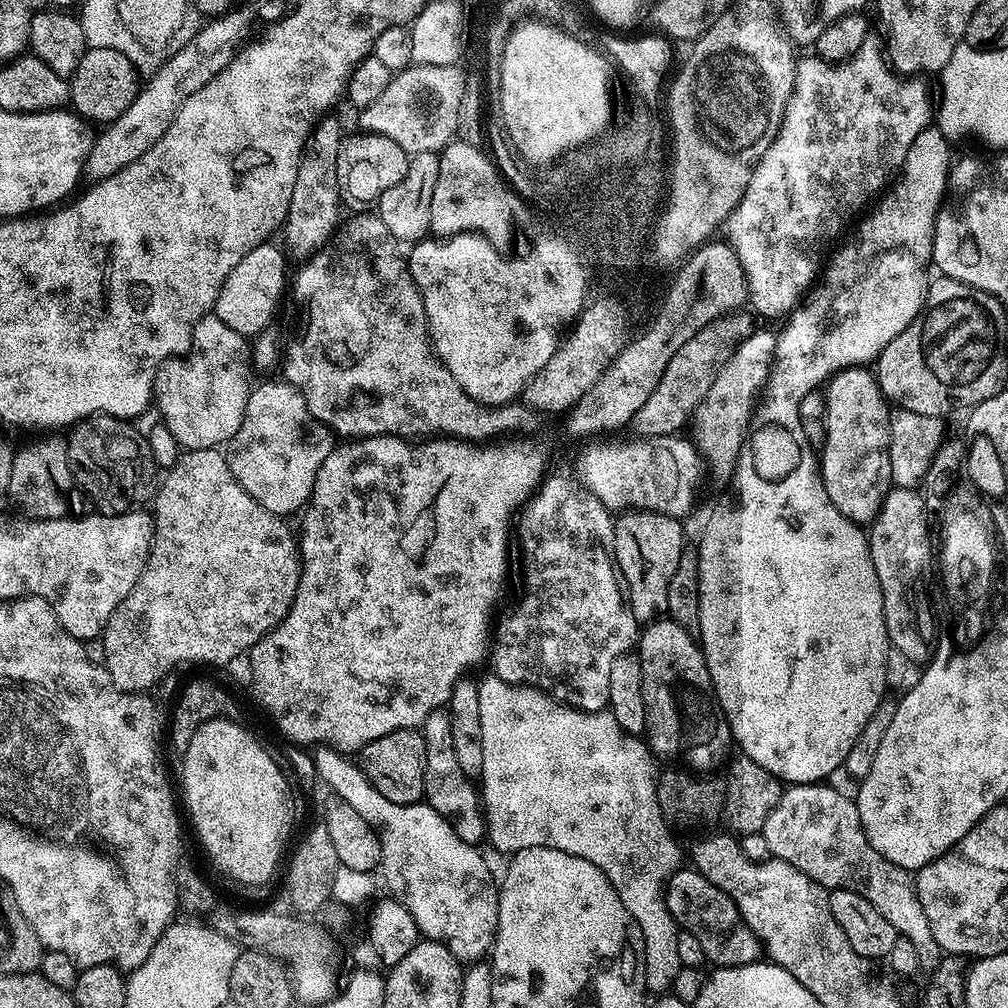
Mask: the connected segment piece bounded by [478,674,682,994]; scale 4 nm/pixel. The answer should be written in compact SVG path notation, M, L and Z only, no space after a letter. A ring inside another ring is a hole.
M488 674L485 680L479 681L478 703L482 713L482 770L478 777L482 785L482 807L486 813L486 836L500 852L515 854L530 847L546 847L554 850L562 850L566 854L572 854L574 858L584 858L586 862L592 862L606 874L606 878L618 890L618 898L622 898L622 906L632 915L633 922L640 928L644 939L644 986L649 993L664 994L671 989L674 974L682 967L678 958L678 925L676 919L670 914L670 910L664 901L664 889L666 881L673 872L681 867L680 848L672 837L673 829L669 821L658 806L658 794L656 793L656 781L658 779L657 761L643 739L633 738L618 726L618 718L614 718L611 710L605 710L591 714L578 712L545 696L543 692L527 686L517 686L502 682L495 674Z

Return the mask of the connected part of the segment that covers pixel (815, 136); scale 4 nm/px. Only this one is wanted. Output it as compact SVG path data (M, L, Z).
M861 50L847 62L834 67L830 67L824 62L811 64L810 61L804 59L797 63L796 85L792 91L791 99L788 100L788 106L784 111L778 134L770 146L770 150L766 152L760 163L756 165L752 178L738 202L738 206L728 215L726 221L726 229L728 228L727 243L731 244L734 251L738 254L740 265L744 270L744 276L748 279L750 304L753 304L764 316L782 315L781 317L783 317L785 314L791 313L792 309L803 301L806 293L813 287L814 281L825 263L826 253L841 239L839 236L847 230L848 223L852 219L855 221L893 183L894 177L904 165L906 150L910 150L911 144L914 143L914 138L918 138L918 134L922 134L922 130L933 123L934 104L933 101L932 104L928 101L927 90L920 84L899 84L898 81L892 78L893 73L886 65L885 57L881 53L879 56L876 52L867 52Z

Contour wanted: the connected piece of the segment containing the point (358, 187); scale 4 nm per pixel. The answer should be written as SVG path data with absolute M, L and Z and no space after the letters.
M355 134L345 139L338 154L338 186L340 198L345 205L352 207L356 214L363 213L371 206L379 205L382 194L390 190L402 178L406 178L406 170L410 159L409 153L398 146L398 142L390 142L385 136L371 134Z

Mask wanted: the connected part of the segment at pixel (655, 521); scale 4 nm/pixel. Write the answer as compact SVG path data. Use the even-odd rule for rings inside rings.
M624 510L614 520L614 554L616 567L626 589L626 599L638 622L651 622L668 611L666 594L670 578L678 570L678 558L686 547L684 528L679 519L665 512Z

